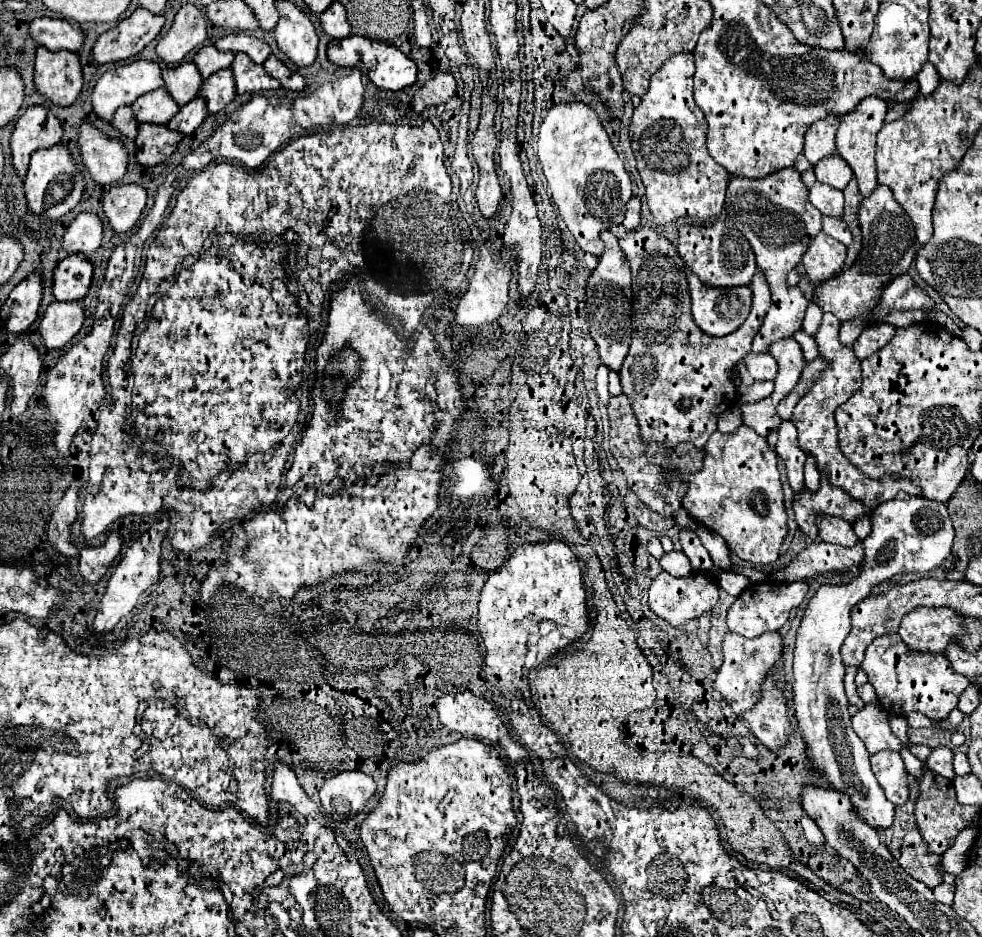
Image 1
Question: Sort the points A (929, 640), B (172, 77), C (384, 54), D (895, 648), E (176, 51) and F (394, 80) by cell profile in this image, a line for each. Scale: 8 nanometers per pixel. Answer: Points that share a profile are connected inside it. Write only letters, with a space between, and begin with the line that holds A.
A
B
C F
D
E

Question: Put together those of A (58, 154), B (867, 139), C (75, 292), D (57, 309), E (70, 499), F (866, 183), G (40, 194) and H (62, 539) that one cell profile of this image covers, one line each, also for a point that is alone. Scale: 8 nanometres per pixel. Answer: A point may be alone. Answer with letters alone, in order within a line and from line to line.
A G
B F
C
D
E H

